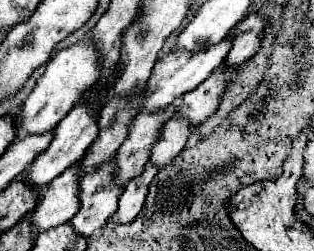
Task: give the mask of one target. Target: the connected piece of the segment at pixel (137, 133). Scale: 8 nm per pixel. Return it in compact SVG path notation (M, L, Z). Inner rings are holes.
M178 101L158 115L138 115L130 125L130 135L116 153L118 169L116 177L120 181L130 181L132 177L144 171L144 165L150 161L150 147L158 135L162 135L162 123L178 113Z

